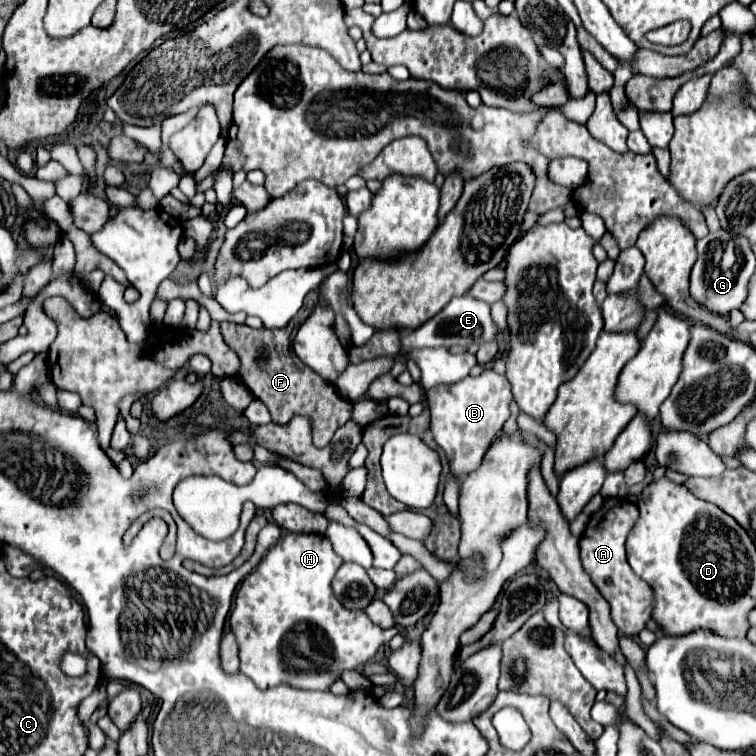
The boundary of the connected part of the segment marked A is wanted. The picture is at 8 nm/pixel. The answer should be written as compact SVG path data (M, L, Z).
M608 498L602 508L590 516L590 522L580 538L580 560L584 570L590 574L594 586L608 600L614 616L614 624L618 626L620 636L636 636L644 624L650 620L654 594L650 586L640 580L630 564L626 562L624 542L638 520L638 506L624 498Z

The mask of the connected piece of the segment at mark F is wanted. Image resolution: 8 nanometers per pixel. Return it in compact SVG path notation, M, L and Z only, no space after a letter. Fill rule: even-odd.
M292 320L284 328L260 328L254 330L246 324L222 322L220 330L224 342L230 350L234 350L240 358L238 378L240 382L252 390L252 394L266 404L272 421L277 424L286 424L296 414L306 414L312 418L313 444L322 448L330 443L336 430L351 418L352 402L342 398L330 382L326 382L320 374L310 370L300 358L294 354L292 338L296 332L298 320Z

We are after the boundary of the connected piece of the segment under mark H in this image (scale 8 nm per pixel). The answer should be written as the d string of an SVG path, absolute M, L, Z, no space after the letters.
M286 532L266 552L260 564L240 584L230 614L230 628L240 646L240 670L260 688L290 684L304 690L328 690L344 670L366 664L382 644L388 644L398 628L388 630L372 624L360 610L346 610L332 592L332 578L340 568L342 558L334 552L330 540L320 534L294 534Z

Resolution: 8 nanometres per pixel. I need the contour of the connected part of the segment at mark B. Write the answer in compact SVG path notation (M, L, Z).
M486 368L480 376L466 376L452 386L438 386L426 394L430 408L430 432L436 444L446 452L450 476L464 480L466 474L482 464L482 458L494 436L510 418L510 404L514 400L506 376Z

